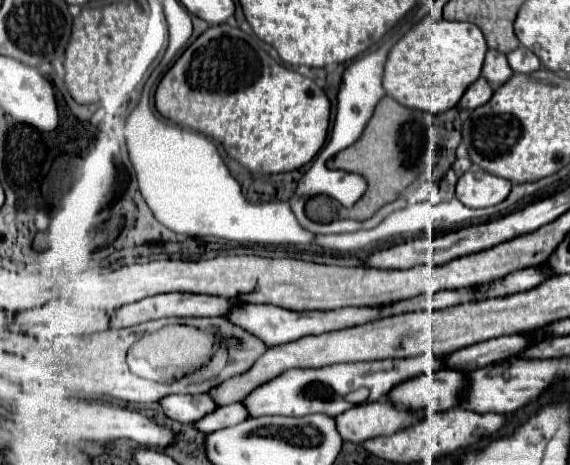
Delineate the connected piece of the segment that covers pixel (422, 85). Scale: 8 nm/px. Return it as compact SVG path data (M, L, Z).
M430 18L414 24L388 52L382 86L386 96L406 108L440 114L456 106L464 90L478 80L486 54L486 42L476 24L470 22L432 22Z

